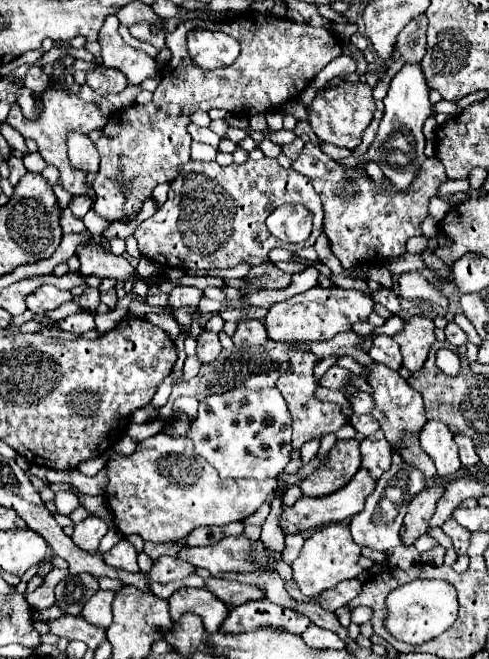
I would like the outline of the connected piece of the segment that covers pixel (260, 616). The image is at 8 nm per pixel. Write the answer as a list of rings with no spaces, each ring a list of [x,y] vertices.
[[[262,599],[234,607],[224,619],[220,631],[236,635],[238,631],[254,631],[254,627],[286,627],[286,631],[300,635],[308,629],[308,625],[310,619],[306,619],[306,615],[298,615],[298,611],[278,607],[272,601]]]

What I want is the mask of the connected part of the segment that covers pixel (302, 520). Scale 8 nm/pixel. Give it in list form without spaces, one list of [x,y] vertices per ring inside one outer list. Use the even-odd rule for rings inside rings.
[[[360,467],[360,471],[350,479],[348,485],[344,485],[342,489],[338,489],[336,493],[322,497],[322,499],[314,499],[314,497],[300,497],[294,507],[286,507],[282,505],[282,515],[280,515],[280,525],[284,529],[284,533],[292,533],[294,529],[316,529],[316,527],[324,527],[328,523],[340,523],[350,519],[352,515],[356,515],[358,511],[362,511],[366,495],[370,495],[376,487],[376,479],[366,473],[366,467]]]

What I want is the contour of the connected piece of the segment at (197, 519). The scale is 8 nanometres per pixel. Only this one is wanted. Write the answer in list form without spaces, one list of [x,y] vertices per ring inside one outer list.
[[[154,435],[138,443],[136,451],[130,455],[116,453],[114,449],[106,451],[108,459],[108,487],[106,501],[110,505],[114,525],[122,535],[138,533],[144,541],[178,541],[184,539],[192,529],[200,525],[228,525],[232,521],[244,521],[252,513],[256,513],[268,495],[278,487],[278,479],[220,479],[218,471],[206,463],[202,455],[194,451],[194,445],[188,437],[170,437],[170,435]]]

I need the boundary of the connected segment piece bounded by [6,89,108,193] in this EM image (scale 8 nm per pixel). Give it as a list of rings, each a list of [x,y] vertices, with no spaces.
[[[44,91],[42,93],[42,113],[40,119],[34,121],[26,121],[22,117],[22,111],[18,105],[12,105],[10,115],[6,119],[22,137],[26,139],[34,139],[38,143],[38,153],[44,157],[44,161],[48,165],[58,167],[60,171],[60,183],[66,191],[72,193],[86,193],[86,173],[78,171],[70,165],[68,155],[66,155],[66,133],[68,131],[80,131],[80,133],[90,133],[92,129],[102,129],[108,121],[108,117],[102,113],[102,109],[96,103],[86,103],[82,99],[78,99],[78,95],[70,93],[70,91]]]

